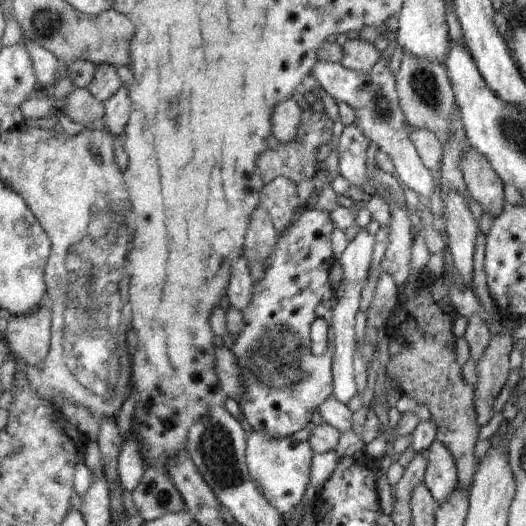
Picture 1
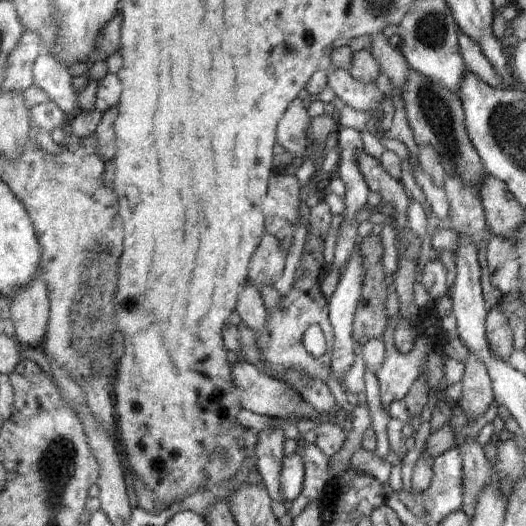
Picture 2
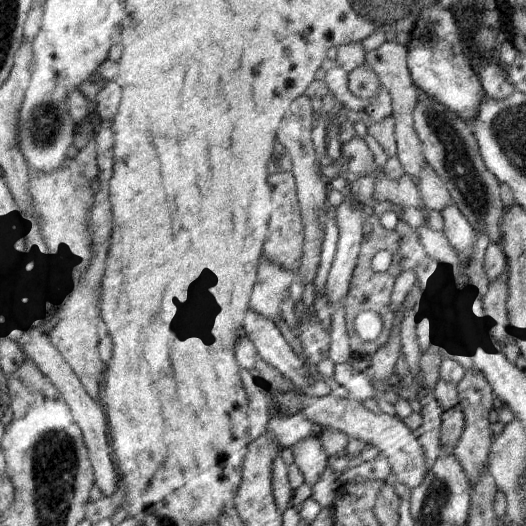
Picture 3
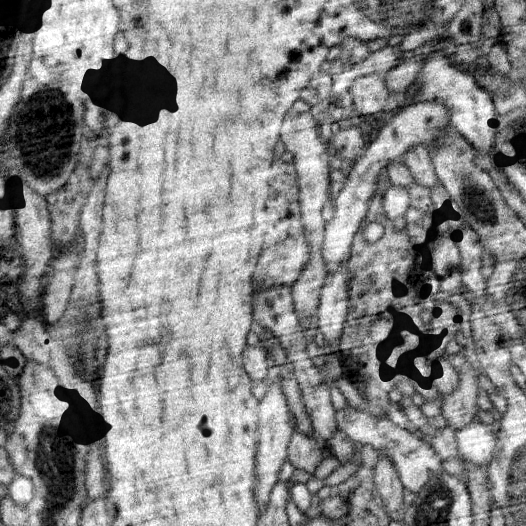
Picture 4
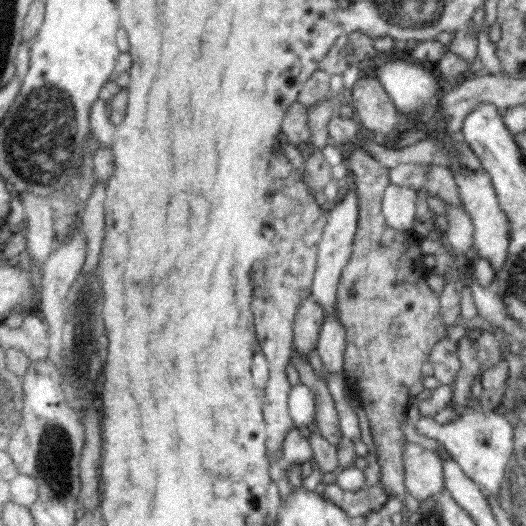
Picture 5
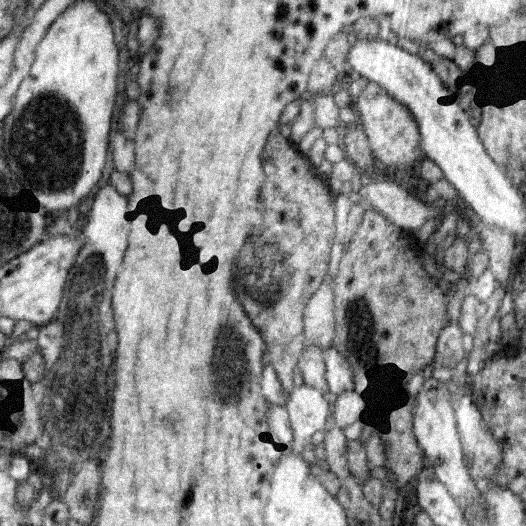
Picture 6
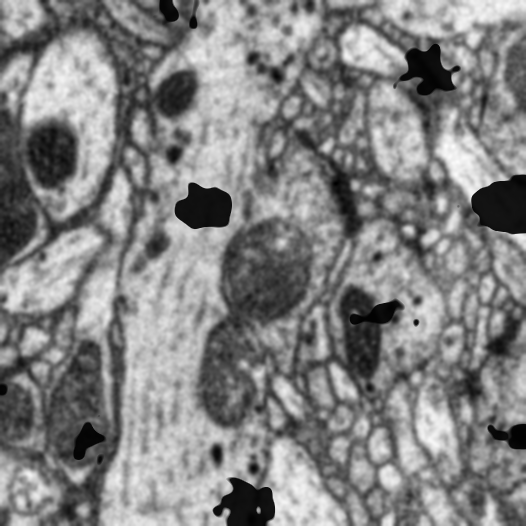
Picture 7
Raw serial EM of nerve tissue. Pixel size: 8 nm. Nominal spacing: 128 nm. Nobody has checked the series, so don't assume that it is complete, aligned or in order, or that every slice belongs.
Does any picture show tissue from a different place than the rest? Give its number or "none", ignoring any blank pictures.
none

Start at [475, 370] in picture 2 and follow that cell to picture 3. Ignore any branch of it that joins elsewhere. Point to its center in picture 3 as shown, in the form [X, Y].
[475, 395]

